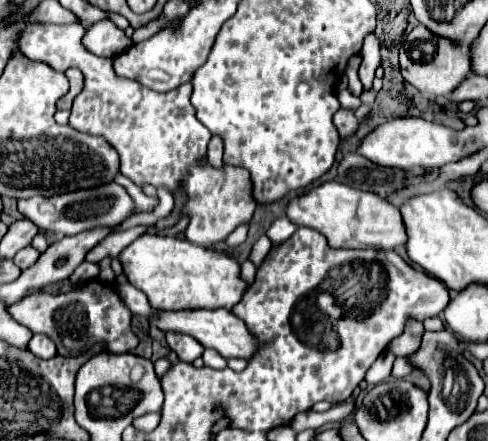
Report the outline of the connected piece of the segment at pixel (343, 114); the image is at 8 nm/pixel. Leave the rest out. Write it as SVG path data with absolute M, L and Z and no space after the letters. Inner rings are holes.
M340 108L340 110L334 114L334 126L338 128L340 138L348 138L350 134L356 132L356 128L358 128L358 120L356 120L356 116L354 116L352 110Z

